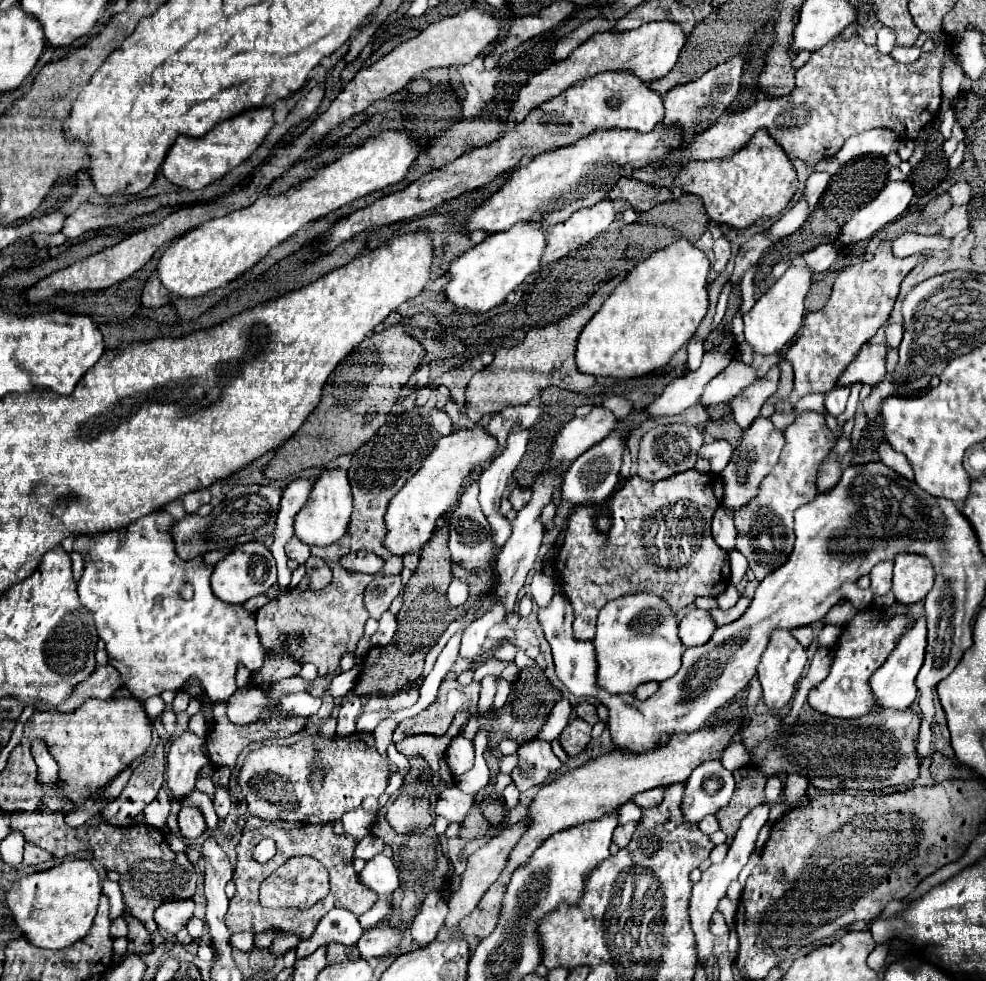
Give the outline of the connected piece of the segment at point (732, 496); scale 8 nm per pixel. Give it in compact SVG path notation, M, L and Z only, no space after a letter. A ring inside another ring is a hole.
M758 417L750 425L750 429L744 431L744 437L740 441L740 447L734 451L730 463L720 473L722 479L724 479L724 507L732 507L734 511L738 511L740 507L744 507L750 499L754 499L758 495L760 481L778 463L778 457L780 457L782 447L784 447L784 433L780 429L776 429L770 419Z

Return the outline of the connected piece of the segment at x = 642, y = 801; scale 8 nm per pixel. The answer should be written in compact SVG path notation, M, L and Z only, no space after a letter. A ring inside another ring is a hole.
M656 787L656 789L650 789L650 791L644 791L644 793L634 795L632 801L636 805L640 805L642 809L650 809L650 807L654 807L654 805L658 805L662 801L662 793L664 793L664 789L662 787Z

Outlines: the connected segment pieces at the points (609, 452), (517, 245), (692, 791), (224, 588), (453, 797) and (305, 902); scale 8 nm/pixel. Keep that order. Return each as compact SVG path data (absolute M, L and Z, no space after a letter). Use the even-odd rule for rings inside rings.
M616 421L614 429L610 435L606 435L600 443L596 443L594 447L590 447L586 453L582 453L574 465L570 467L570 471L564 477L562 483L562 499L572 501L574 505L602 505L608 501L608 497L612 495L618 477L620 477L620 467L622 467L622 455L626 451L626 439L628 439L628 431L630 427L624 425L622 421Z
M516 223L508 231L488 235L482 243L464 251L448 265L448 283L444 285L446 301L452 303L454 313L460 315L486 313L502 305L506 295L514 291L526 279L526 275L540 265L544 247L544 231L538 223Z
M706 761L692 771L686 781L682 813L688 821L698 823L704 815L720 811L734 793L734 777L720 761Z
M244 543L236 547L230 555L214 565L212 573L212 591L214 595L230 605L242 605L250 597L264 595L276 583L276 565L274 557L266 543Z
M450 787L450 789L444 789L436 801L436 807L434 811L438 815L442 815L444 819L448 819L450 823L462 823L466 813L470 811L472 803L476 799L474 793L464 793L460 791L458 787Z
M292 857L278 871L266 877L260 885L260 903L262 907L296 907L310 909L314 903L328 895L329 877L326 867L314 857ZM277 881L287 881L287 885L276 885Z

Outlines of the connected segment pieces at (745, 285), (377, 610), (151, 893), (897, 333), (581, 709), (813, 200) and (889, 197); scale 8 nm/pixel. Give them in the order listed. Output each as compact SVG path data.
M752 267L752 269L748 269L746 271L746 275L744 275L744 279L742 279L742 283L740 283L740 289L742 289L742 305L740 305L740 313L744 315L744 313L748 313L748 309L756 303L754 301L754 273L756 273L756 269Z
M392 575L392 577L380 577L374 579L364 593L364 605L370 611L372 619L380 619L380 615L388 609L388 605L396 599L396 595L402 589L402 581L400 575Z
M12 813L12 829L20 831L24 835L24 839L32 845L38 845L42 849L46 849L48 853L52 853L54 857L68 857L76 851L90 851L94 855L94 859L106 869L106 871L116 871L120 875L120 889L124 895L124 905L126 911L136 917L146 929L148 933L156 931L156 923L154 923L154 909L166 901L180 901L180 899L192 899L196 893L196 871L194 865L188 861L188 857L184 853L174 853L166 839L164 833L156 827L150 825L130 825L130 827L114 827L106 821L100 821L98 825L82 825L82 827L68 827L64 823L64 815L62 813Z
M888 325L886 327L886 345L898 349L900 341L902 341L902 333L904 333L902 325Z
M582 701L582 703L576 707L576 715L582 717L584 721L588 721L590 725L596 725L596 723L600 721L598 715L596 715L596 705L592 705L592 703L588 703L588 701Z
M814 171L808 181L806 181L806 189L804 189L804 197L810 205L810 209L814 209L819 202L820 197L828 188L830 181L830 173L818 173Z
M890 181L886 187L870 201L866 207L862 207L844 227L838 237L838 243L858 243L864 239L870 239L874 233L878 233L888 223L896 221L908 207L910 199L914 197L914 189L908 181Z

